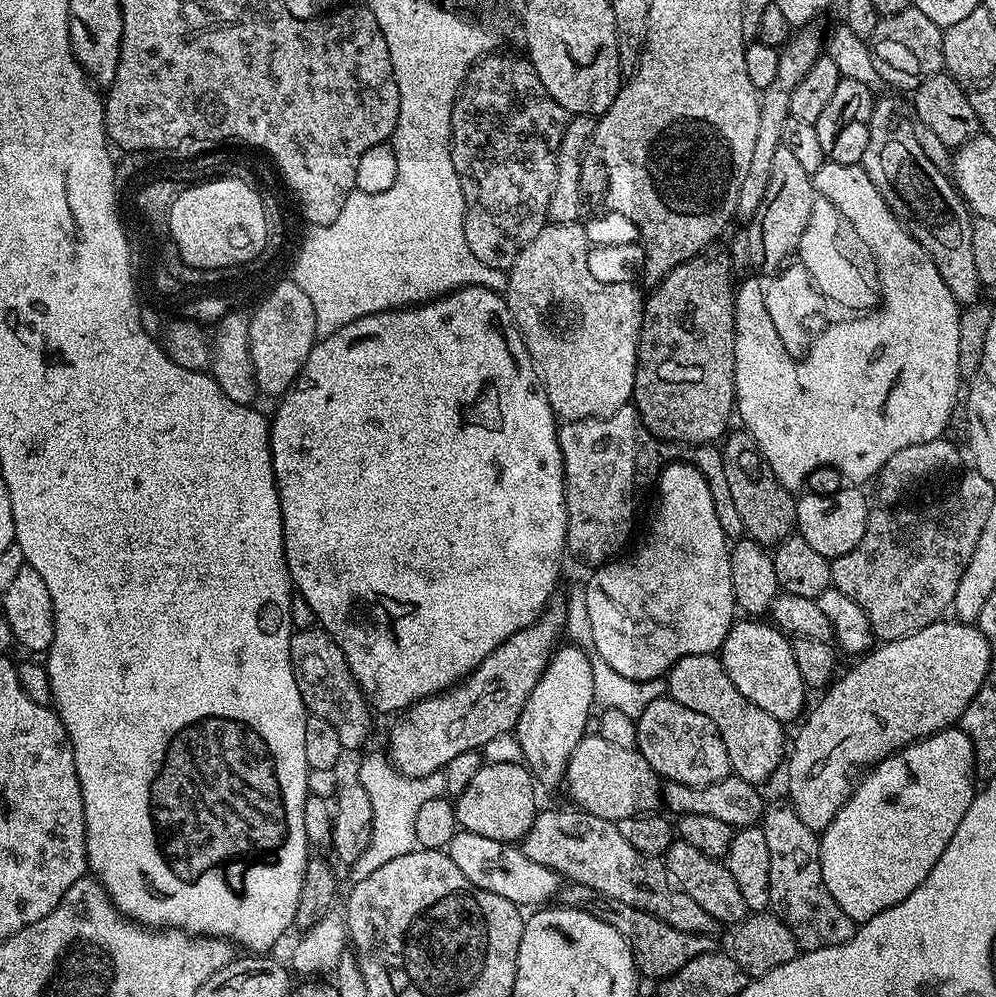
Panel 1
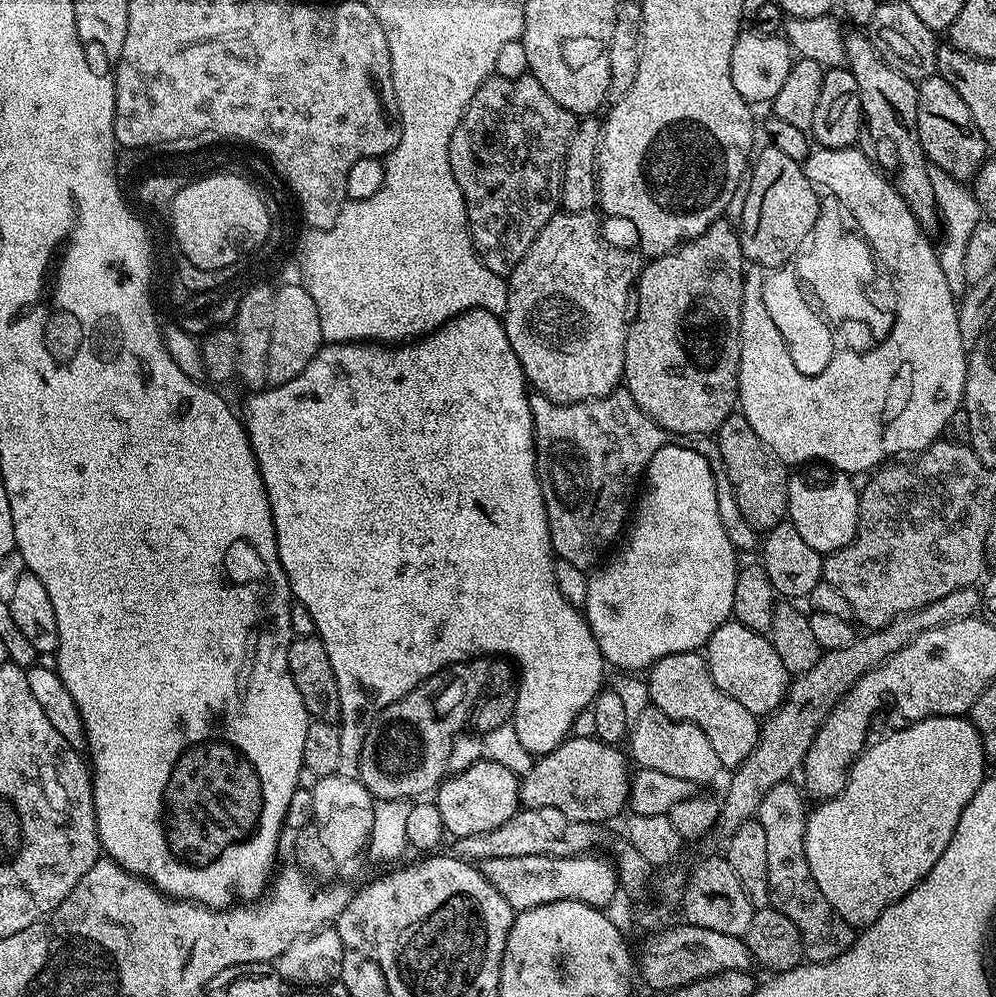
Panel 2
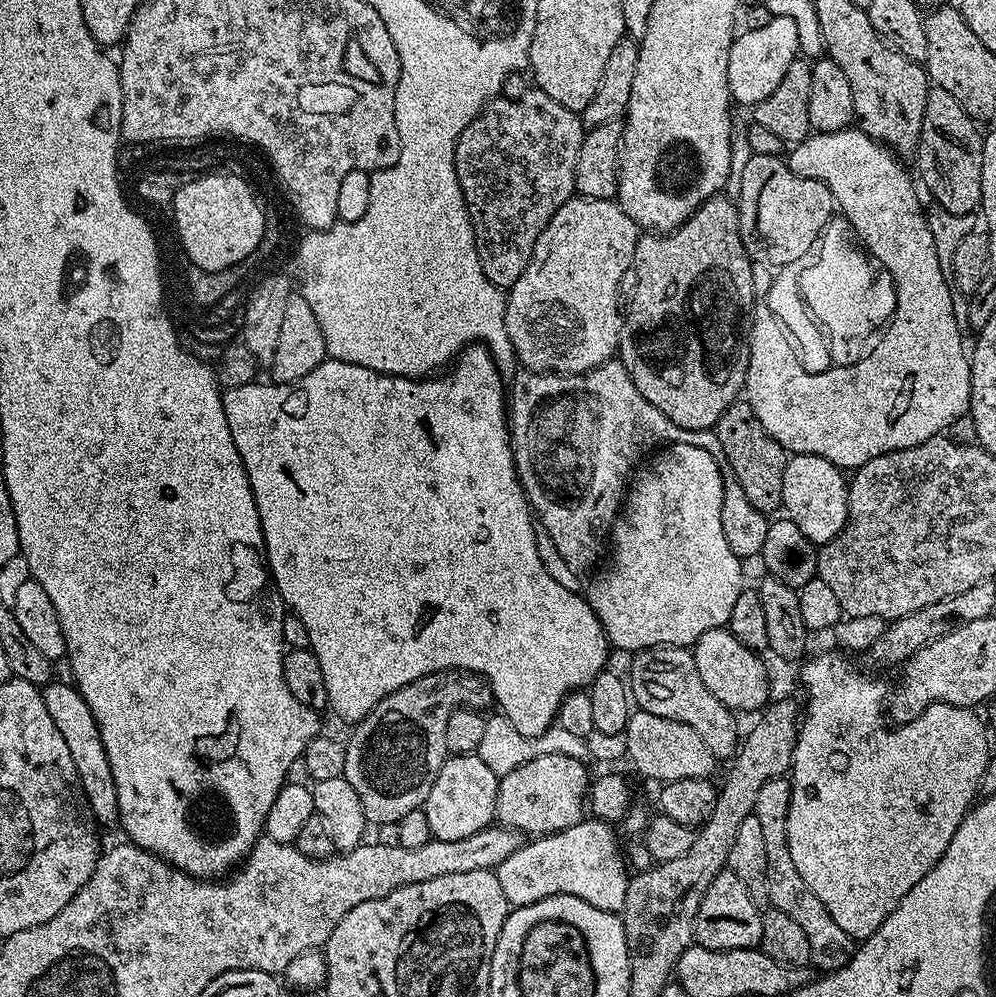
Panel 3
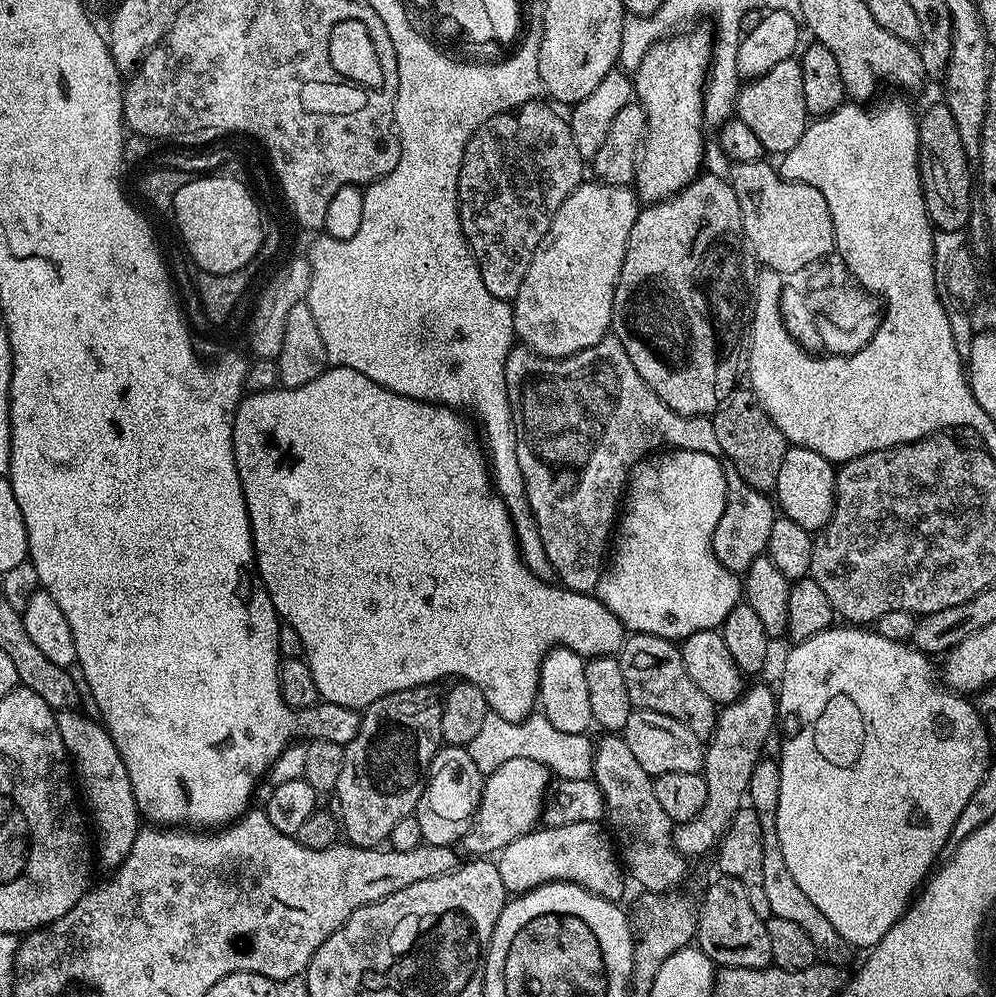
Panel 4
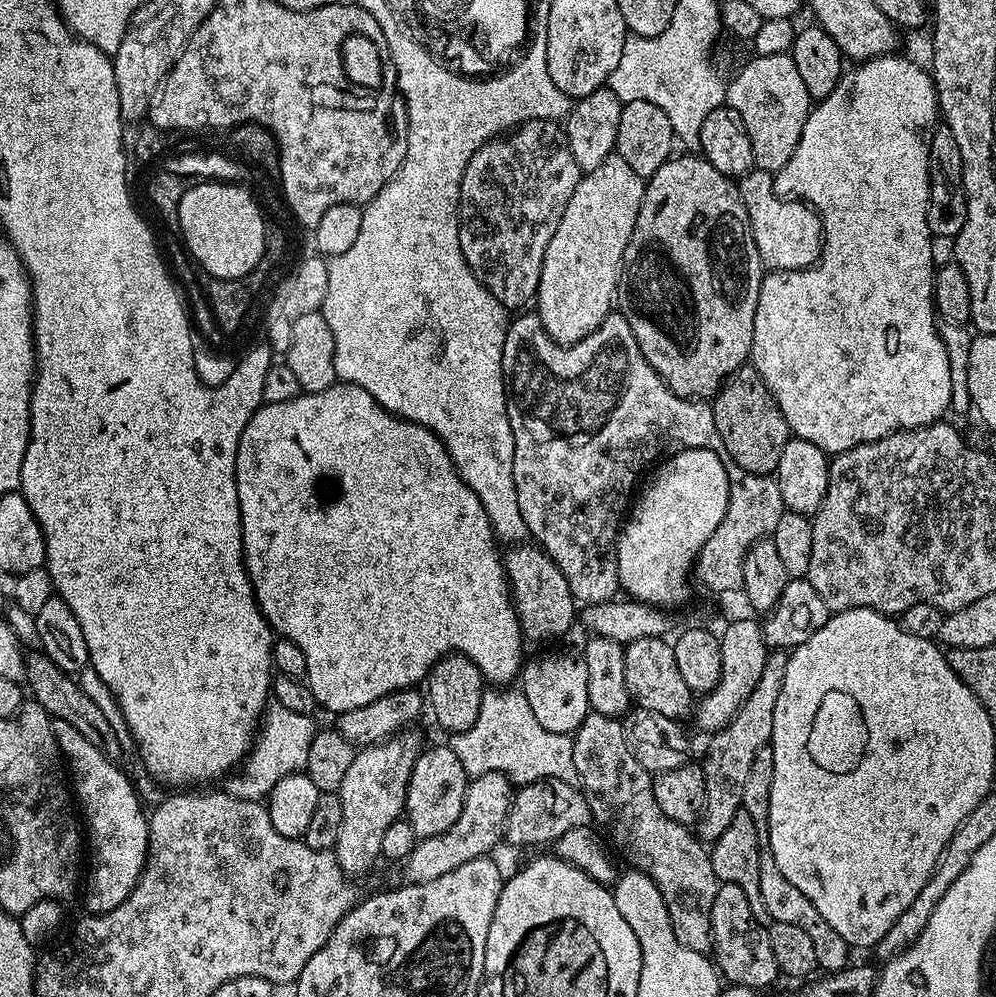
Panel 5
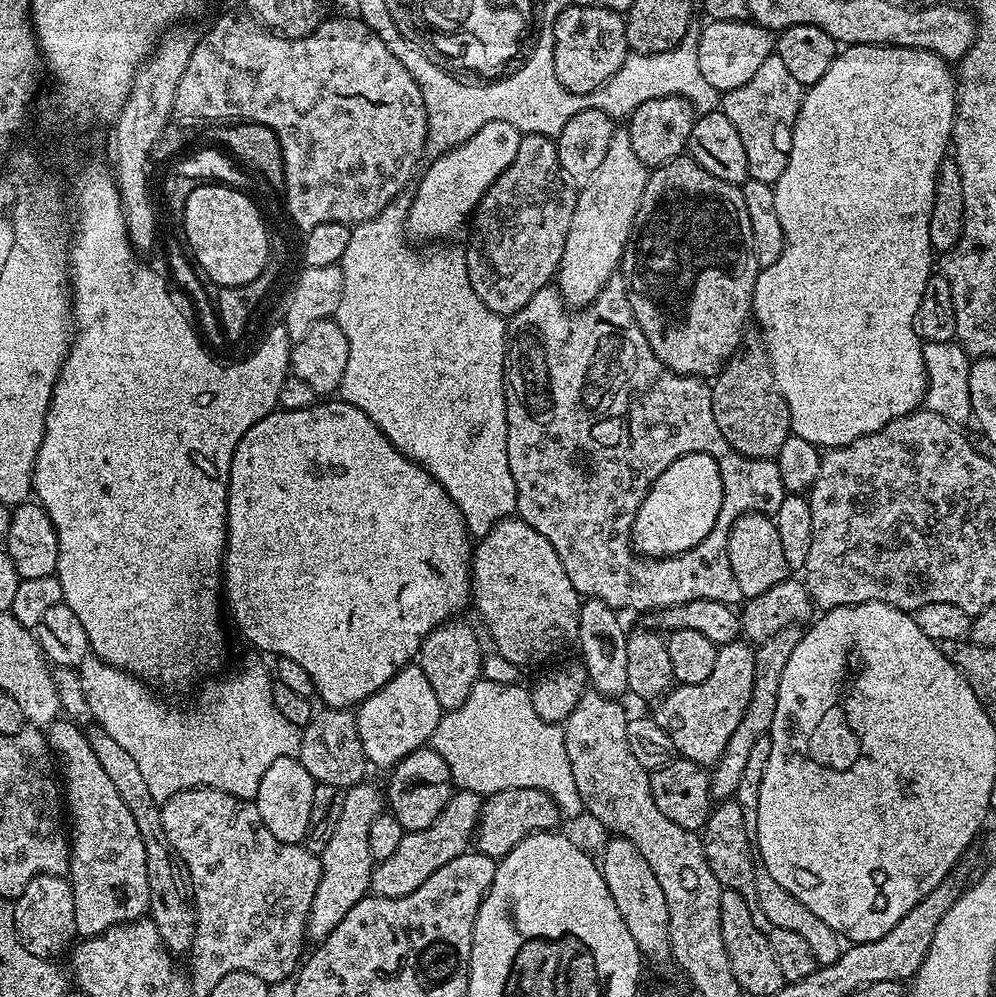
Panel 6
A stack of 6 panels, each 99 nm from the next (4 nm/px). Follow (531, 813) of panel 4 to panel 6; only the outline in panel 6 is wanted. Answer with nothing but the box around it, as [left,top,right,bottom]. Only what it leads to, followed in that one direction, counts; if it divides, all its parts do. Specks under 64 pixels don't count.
[371,788,481,898]

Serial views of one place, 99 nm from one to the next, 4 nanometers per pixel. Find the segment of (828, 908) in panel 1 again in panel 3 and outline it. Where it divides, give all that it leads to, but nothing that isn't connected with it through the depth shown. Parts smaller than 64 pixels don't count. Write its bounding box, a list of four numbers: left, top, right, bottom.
[755,776,858,974]

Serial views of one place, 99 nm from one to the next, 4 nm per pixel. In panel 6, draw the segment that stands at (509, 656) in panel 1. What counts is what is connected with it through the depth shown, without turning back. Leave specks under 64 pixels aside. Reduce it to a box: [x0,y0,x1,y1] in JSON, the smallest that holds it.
[308,782,381,942]

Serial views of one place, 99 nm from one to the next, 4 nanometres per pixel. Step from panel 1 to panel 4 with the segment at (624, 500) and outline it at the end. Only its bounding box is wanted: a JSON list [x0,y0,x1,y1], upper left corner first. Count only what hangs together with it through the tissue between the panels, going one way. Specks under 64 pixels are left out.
[506,335,778,593]

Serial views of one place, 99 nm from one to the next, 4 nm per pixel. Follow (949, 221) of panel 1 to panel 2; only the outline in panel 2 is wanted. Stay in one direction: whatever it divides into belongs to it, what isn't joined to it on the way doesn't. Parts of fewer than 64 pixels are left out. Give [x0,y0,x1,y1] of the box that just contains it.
[844,31,942,234]

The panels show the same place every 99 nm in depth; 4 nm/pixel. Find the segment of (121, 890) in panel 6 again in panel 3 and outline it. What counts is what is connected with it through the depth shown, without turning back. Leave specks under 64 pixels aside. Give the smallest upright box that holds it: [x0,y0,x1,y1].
[40,682,120,825]

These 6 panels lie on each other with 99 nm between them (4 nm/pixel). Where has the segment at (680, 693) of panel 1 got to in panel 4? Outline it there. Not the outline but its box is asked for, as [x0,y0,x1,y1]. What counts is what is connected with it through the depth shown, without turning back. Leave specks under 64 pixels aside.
[618,634,718,742]

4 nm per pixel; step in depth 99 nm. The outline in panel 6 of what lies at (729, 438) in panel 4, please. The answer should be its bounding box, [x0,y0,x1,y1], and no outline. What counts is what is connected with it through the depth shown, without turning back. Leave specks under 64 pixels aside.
[711,343,792,460]

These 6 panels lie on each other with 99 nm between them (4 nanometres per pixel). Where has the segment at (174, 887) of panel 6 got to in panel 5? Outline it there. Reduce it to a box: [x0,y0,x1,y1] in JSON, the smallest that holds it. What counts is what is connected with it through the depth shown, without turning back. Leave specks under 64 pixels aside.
[23,650,122,761]

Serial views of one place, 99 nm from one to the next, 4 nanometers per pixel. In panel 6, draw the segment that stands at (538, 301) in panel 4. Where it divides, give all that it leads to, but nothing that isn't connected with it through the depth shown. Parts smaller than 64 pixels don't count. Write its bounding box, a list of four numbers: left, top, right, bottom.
[554,127,649,309]

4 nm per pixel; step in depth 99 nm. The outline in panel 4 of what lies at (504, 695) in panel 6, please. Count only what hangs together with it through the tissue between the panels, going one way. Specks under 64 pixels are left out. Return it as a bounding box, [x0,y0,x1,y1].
[466,714,593,779]

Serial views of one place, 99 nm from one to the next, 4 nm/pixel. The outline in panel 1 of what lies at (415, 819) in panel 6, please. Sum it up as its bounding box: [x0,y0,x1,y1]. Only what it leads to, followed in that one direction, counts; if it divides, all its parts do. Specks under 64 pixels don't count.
[455,763,538,842]

